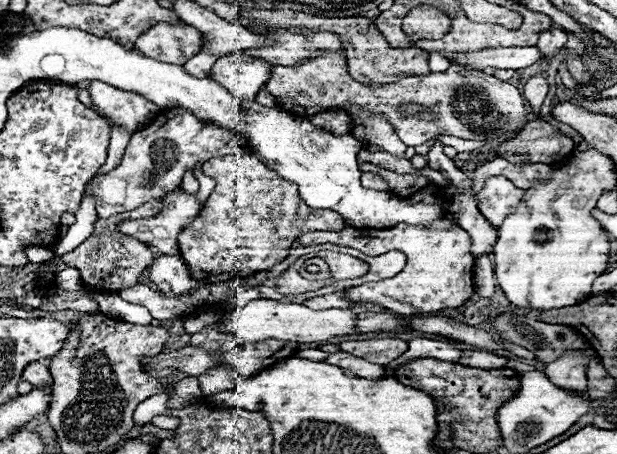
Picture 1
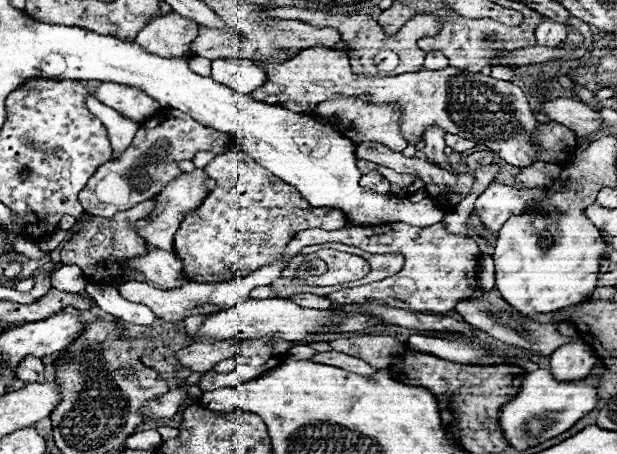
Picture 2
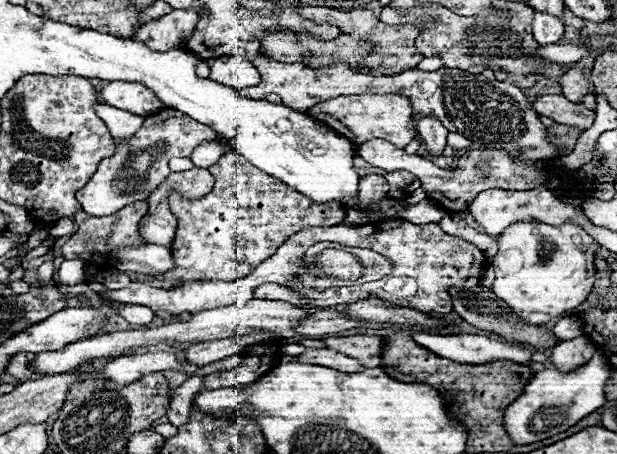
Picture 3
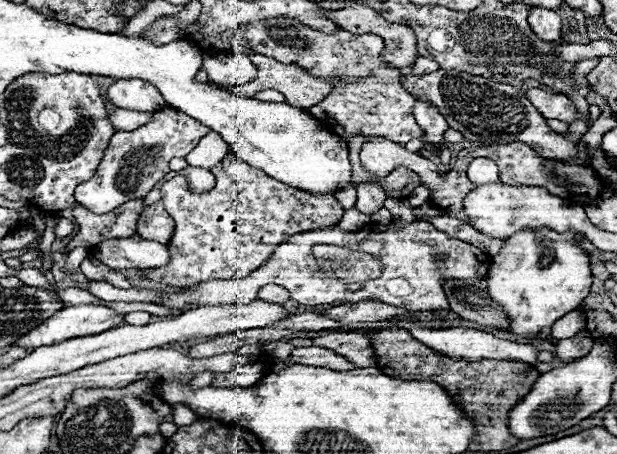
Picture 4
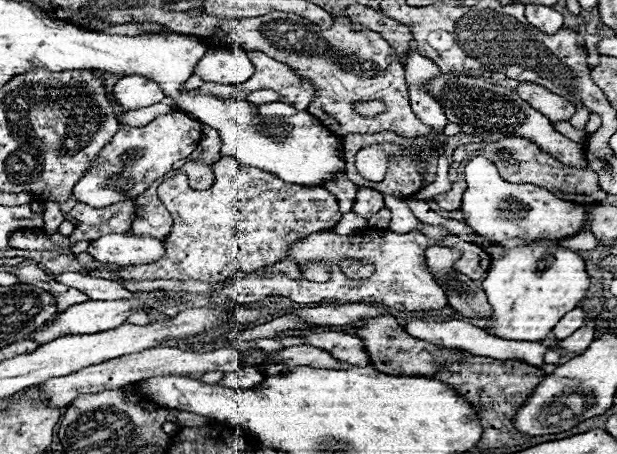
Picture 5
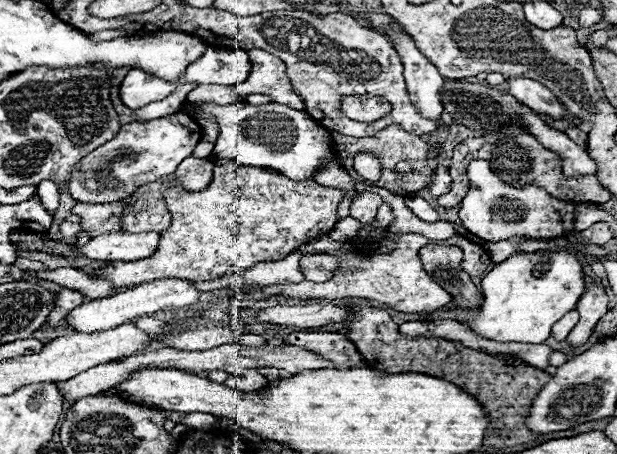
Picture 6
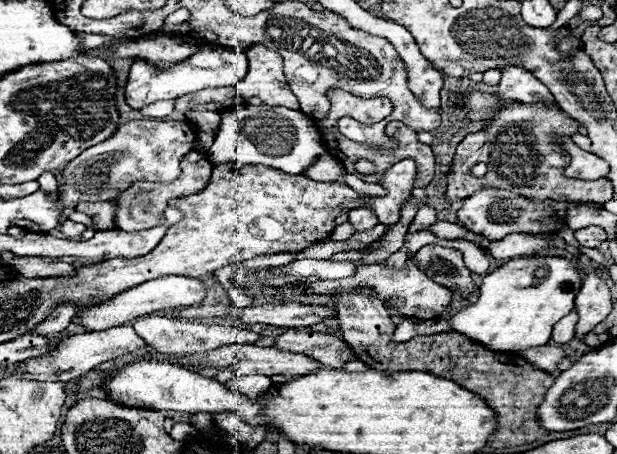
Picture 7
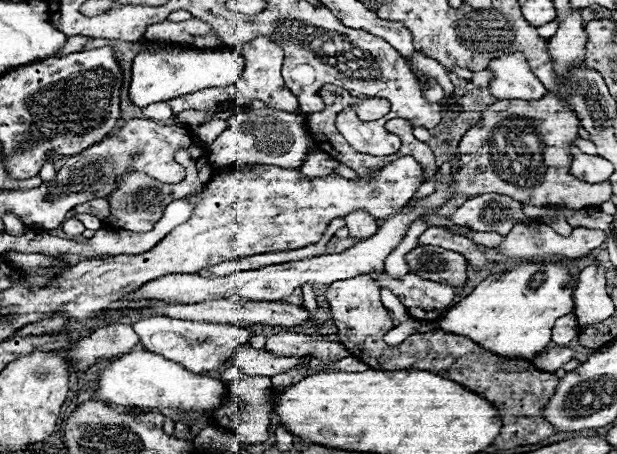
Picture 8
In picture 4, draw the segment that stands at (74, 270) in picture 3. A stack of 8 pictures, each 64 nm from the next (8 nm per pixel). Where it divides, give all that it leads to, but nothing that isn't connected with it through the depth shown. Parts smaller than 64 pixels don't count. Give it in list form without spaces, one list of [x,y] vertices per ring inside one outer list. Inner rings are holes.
[[[74,248],[68,252],[68,260],[66,260],[66,268],[72,272],[76,268],[80,268],[82,260],[88,256],[88,250],[86,248]]]

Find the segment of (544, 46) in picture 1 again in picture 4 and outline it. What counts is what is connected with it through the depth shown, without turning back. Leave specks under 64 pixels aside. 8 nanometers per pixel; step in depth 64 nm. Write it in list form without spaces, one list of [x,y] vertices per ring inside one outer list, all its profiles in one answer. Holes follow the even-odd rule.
[[[532,6],[528,12],[528,22],[540,40],[558,40],[562,34],[562,18],[554,10]]]

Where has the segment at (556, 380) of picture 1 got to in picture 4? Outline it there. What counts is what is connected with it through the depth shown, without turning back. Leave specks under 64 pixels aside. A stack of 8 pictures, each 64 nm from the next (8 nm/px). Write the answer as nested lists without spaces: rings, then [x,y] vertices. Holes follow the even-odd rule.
[[[588,330],[578,332],[574,338],[566,338],[556,342],[556,358],[564,362],[572,362],[574,358],[582,358],[592,348],[594,338],[588,334]]]

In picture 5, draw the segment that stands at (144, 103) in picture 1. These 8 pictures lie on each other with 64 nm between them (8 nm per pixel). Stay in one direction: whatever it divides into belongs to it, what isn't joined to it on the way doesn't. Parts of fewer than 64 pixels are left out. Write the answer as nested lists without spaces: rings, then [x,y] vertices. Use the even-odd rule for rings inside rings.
[[[124,76],[118,80],[118,84],[112,90],[116,102],[124,106],[126,110],[138,110],[152,106],[164,98],[164,90],[160,90],[160,84],[152,82],[144,76]]]

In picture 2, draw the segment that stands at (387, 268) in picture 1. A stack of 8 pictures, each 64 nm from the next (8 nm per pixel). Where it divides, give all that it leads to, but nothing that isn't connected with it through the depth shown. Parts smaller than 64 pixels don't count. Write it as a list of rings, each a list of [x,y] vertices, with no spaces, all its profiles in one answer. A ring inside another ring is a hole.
[[[354,248],[352,254],[362,256],[368,264],[370,264],[370,272],[368,272],[368,282],[378,282],[384,280],[386,276],[396,274],[402,268],[402,256],[392,256],[392,254],[368,254],[360,248]]]

